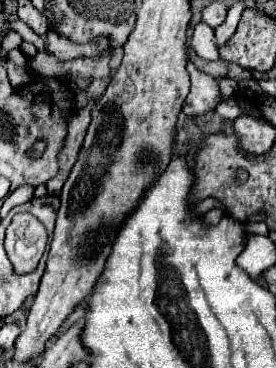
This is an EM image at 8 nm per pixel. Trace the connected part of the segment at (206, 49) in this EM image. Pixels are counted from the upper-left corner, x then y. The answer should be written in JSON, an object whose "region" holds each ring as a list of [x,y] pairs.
{"region":[[[200,22],[200,24],[194,28],[190,48],[192,48],[198,56],[202,56],[202,58],[206,58],[206,60],[222,60],[222,58],[218,56],[218,46],[216,46],[214,30],[212,30],[208,24],[204,24],[204,22]]]}

